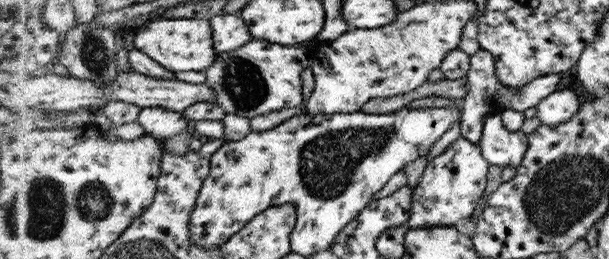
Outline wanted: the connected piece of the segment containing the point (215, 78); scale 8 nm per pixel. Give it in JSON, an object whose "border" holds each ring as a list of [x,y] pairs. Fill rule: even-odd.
{"border":[[[254,37],[241,49],[218,53],[218,61],[205,71],[208,84],[218,94],[218,104],[228,114],[240,114],[246,118],[272,113],[290,107],[303,107],[302,70],[310,67],[310,49],[297,45],[286,46]]]}

